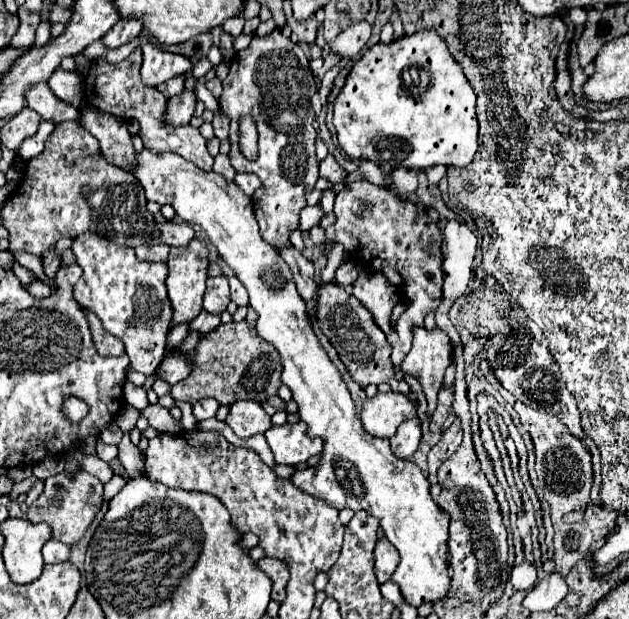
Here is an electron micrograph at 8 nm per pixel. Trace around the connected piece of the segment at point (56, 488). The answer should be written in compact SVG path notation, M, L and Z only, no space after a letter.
M79 471L75 475L65 475L65 473L57 473L49 479L45 479L45 489L43 493L37 497L37 501L29 507L27 511L27 519L31 523L47 523L51 527L51 537L69 545L69 547L75 547L87 527L93 523L95 515L101 511L101 505L103 505L103 483L89 475L87 471Z

